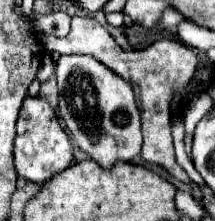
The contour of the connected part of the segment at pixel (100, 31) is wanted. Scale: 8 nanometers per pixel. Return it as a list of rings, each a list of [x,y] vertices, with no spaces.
[[[72,17],[72,31],[68,37],[58,39],[54,35],[44,37],[44,47],[52,53],[86,53],[98,59],[102,65],[112,69],[116,75],[120,75],[124,81],[128,81],[136,93],[138,109],[142,111],[142,159],[146,163],[154,163],[164,167],[170,175],[176,179],[194,185],[188,177],[188,173],[176,163],[174,157],[174,145],[172,145],[172,131],[170,131],[170,103],[172,99],[190,83],[194,77],[194,71],[198,67],[198,57],[194,49],[186,47],[182,41],[176,38],[162,38],[150,44],[144,50],[124,51],[116,45],[112,35],[94,19],[88,17]]]

